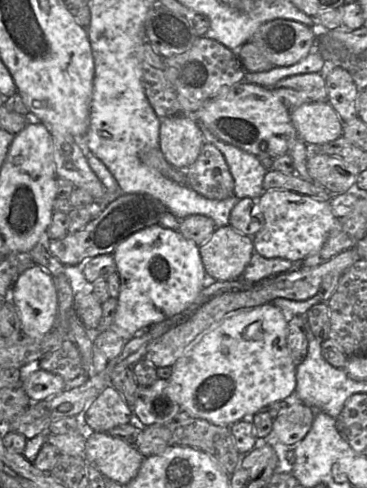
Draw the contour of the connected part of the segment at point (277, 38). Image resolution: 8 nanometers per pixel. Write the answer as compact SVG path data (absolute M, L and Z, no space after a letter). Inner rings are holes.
M289 19L263 23L251 38L275 67L291 66L305 58L316 41L312 27Z

